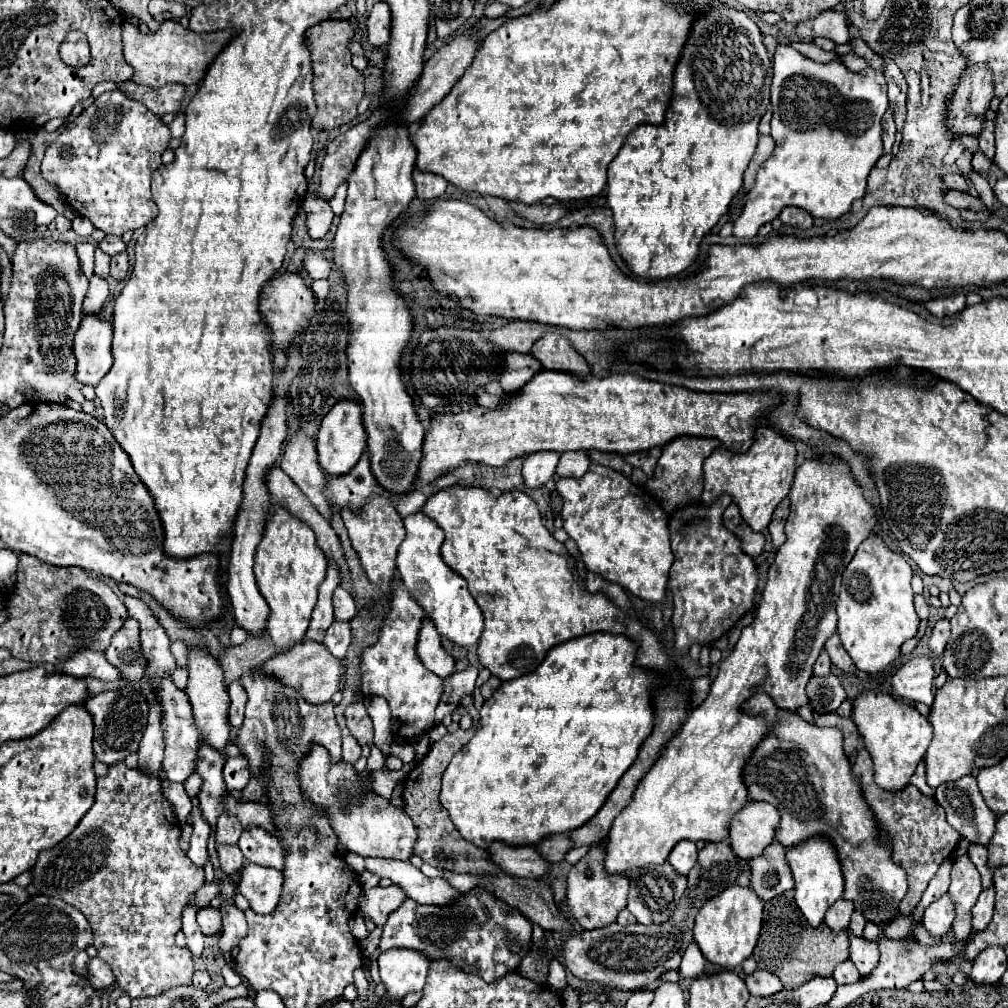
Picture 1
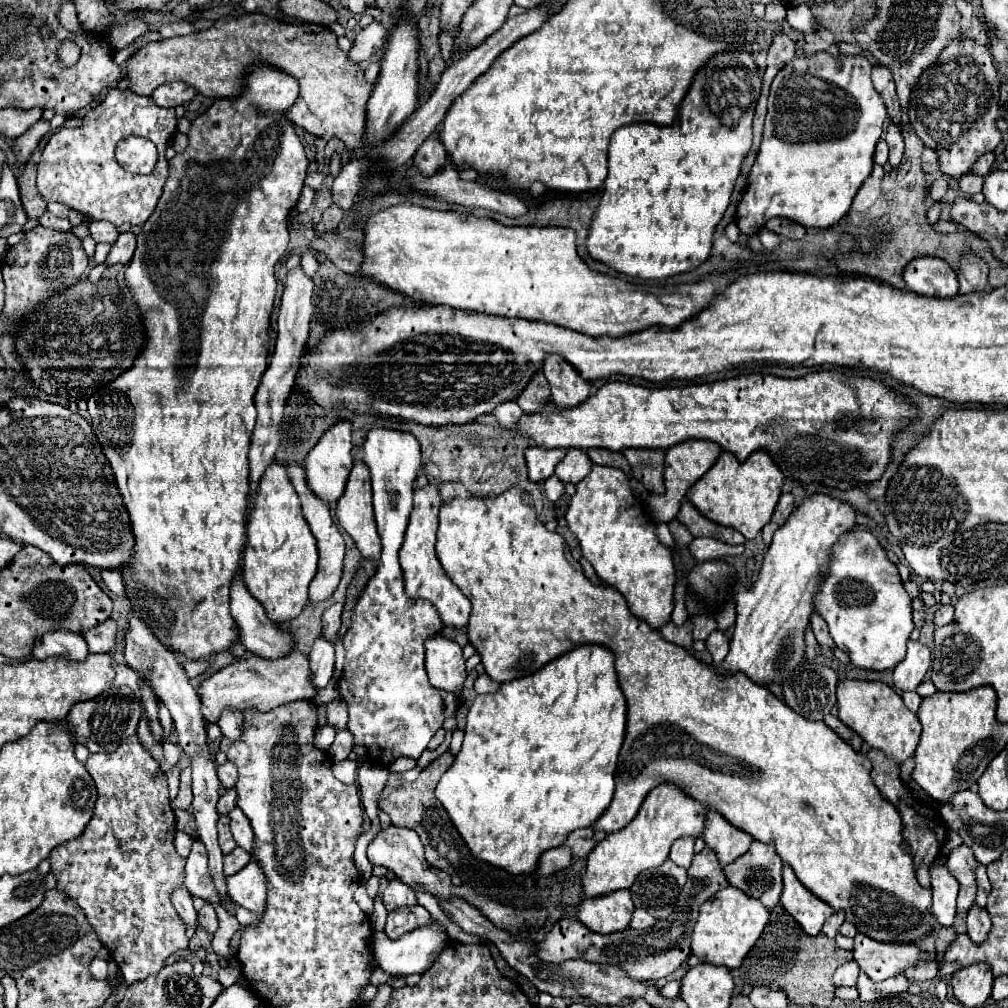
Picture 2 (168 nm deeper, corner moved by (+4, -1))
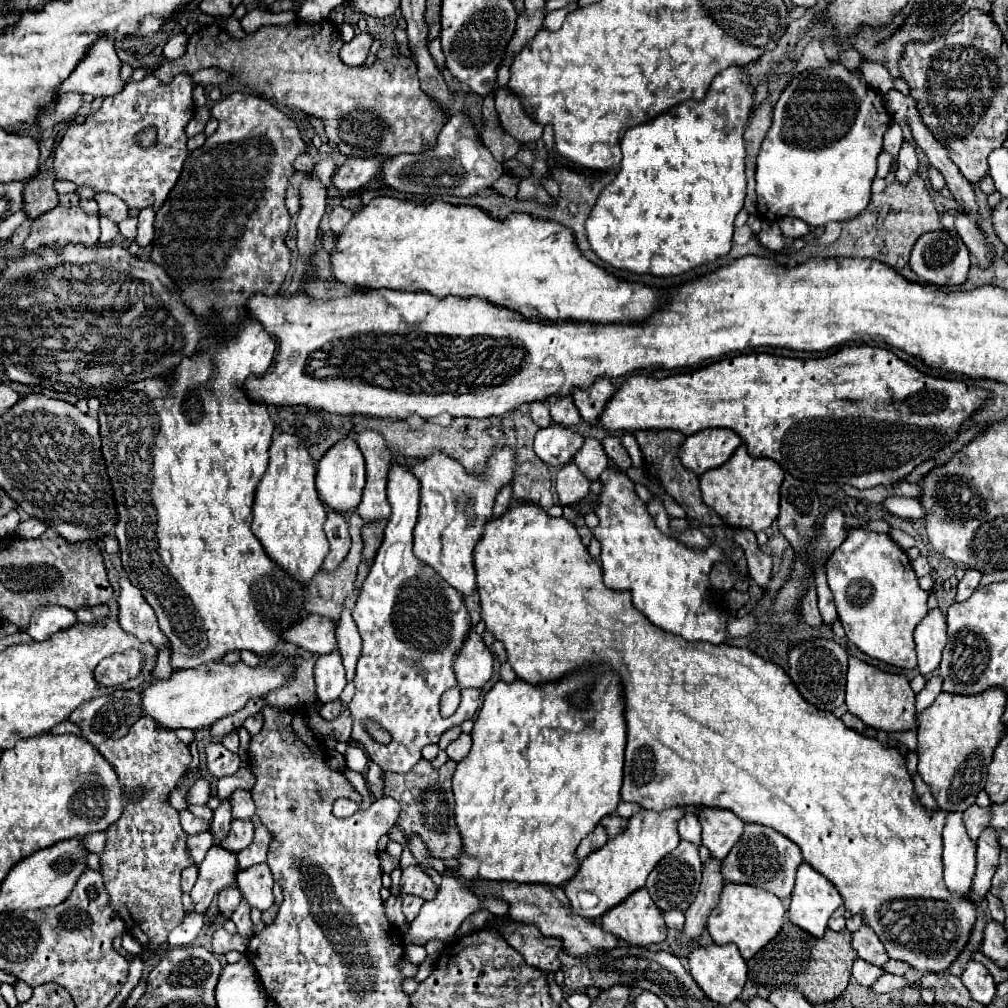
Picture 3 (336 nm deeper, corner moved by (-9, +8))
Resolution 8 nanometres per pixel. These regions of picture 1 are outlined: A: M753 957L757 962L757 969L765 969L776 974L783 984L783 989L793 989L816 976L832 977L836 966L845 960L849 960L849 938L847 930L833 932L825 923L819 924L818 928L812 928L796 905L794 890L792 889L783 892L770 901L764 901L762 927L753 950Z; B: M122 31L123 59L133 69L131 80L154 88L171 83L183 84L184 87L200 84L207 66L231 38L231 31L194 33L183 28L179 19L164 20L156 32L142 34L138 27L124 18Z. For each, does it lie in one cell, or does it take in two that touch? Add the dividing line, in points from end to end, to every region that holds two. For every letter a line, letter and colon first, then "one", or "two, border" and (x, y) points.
A: one
B: one

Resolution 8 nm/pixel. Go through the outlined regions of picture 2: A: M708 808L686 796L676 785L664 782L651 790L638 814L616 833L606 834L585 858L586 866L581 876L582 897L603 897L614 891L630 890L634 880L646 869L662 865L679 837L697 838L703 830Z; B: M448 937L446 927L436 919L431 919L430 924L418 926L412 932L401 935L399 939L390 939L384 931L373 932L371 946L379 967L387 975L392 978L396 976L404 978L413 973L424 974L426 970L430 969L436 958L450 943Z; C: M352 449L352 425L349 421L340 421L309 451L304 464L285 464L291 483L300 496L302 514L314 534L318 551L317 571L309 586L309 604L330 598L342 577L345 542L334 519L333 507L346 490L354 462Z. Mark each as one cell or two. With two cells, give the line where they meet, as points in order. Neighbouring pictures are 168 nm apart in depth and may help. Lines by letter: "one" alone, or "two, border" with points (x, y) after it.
A: one
B: one
C: two, border (303, 464), (307, 487), (332, 507)

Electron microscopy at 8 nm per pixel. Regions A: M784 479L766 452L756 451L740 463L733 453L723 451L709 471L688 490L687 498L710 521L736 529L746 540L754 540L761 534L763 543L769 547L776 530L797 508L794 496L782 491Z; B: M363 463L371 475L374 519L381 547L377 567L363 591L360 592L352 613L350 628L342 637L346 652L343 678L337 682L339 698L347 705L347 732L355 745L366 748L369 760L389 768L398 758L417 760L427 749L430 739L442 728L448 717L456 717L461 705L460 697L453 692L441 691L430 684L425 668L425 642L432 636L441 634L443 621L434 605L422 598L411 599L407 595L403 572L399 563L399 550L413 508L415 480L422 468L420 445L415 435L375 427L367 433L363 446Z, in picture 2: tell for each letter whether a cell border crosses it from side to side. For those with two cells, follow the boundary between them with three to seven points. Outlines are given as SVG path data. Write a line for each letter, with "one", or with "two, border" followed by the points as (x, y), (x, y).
A: two, border (782, 491), (769, 521), (761, 529), (761, 533)
B: one

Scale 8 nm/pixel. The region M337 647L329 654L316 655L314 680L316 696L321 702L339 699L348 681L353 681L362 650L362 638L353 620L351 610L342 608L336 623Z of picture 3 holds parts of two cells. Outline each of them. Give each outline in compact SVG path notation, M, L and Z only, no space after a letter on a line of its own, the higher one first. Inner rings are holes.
M344 607L340 612L340 618L335 627L335 637L345 667L346 679L353 681L359 655L361 655L362 638L349 608Z
M336 647L329 654L316 655L315 659L316 696L323 703L339 699L348 682L340 650Z

